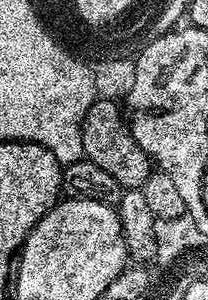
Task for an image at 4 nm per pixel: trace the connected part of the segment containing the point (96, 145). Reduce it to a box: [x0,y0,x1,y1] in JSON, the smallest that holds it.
[81,99,153,190]

